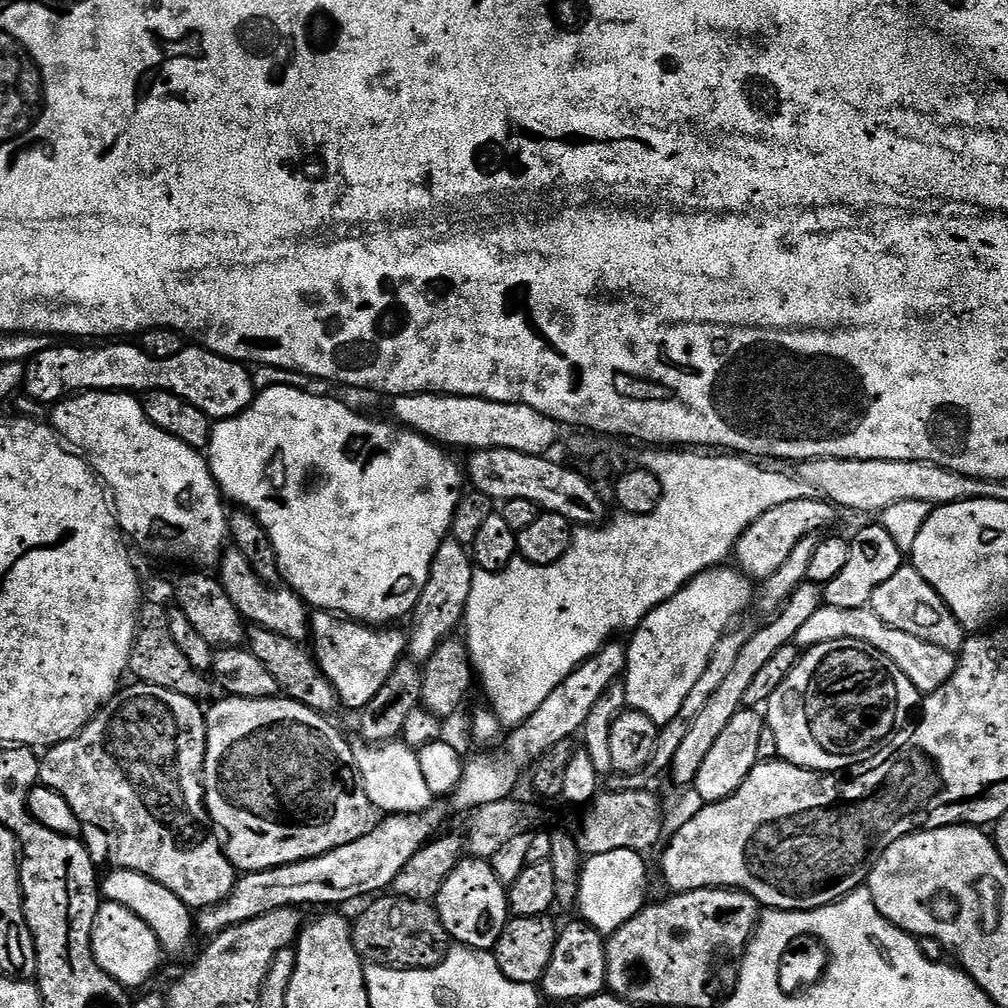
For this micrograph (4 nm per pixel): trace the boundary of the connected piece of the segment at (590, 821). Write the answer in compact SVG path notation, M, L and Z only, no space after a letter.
M608 790L597 795L585 812L588 813L576 836L576 845L585 857L612 850L632 850L644 854L647 853L647 848L654 847L656 843L659 845L664 836L666 812L665 809L660 809L660 800L652 790Z

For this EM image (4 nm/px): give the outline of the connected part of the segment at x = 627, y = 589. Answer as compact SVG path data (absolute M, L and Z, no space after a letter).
M696 450L681 452L684 453L677 458L676 464L653 463L651 465L652 473L658 478L658 482L662 482L662 490L664 491L658 510L654 510L645 516L616 514L616 517L613 515L611 519L599 526L577 527L572 533L570 550L566 550L564 557L550 566L534 566L530 562L517 558L510 561L501 572L482 572L479 570L474 572L468 607L464 612L462 624L464 628L468 627L466 643L468 652L472 656L472 667L475 675L478 677L479 683L480 680L484 683L484 692L488 695L489 700L487 703L505 729L511 730L518 727L519 724L524 724L526 718L530 718L530 714L534 714L534 710L538 710L538 706L542 706L542 702L546 702L546 698L550 698L550 694L554 694L557 686L573 670L587 662L594 654L598 654L598 650L613 638L619 637L616 636L619 632L631 633L644 621L646 614L650 614L650 610L654 610L662 602L674 598L674 594L678 594L695 576L723 565L727 561L724 559L727 556L729 559L735 553L738 538L742 538L742 534L747 528L754 522L758 522L758 518L762 518L762 514L766 514L766 510L774 510L774 506L783 506L786 502L798 502L802 498L813 498L814 496L812 488L806 486L806 482L796 479L795 475L788 473L787 476L784 472L771 472L768 468L759 468L756 465L759 463L748 458L741 458L736 454L699 456L696 453L699 451Z

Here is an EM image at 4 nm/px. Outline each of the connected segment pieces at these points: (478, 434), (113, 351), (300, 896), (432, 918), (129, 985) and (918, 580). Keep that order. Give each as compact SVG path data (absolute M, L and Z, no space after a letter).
M418 392L414 396L398 396L391 401L392 412L403 427L427 436L441 445L457 444L460 448L513 448L519 452L544 454L549 451L544 439L554 422L525 404L503 404L481 400L478 396L441 396L434 392Z
M108 342L105 348L75 348L72 344L75 343L57 343L25 363L23 394L40 404L55 406L81 392L169 392L198 406L213 421L240 415L254 399L252 376L244 369L247 367L203 346L185 346L174 358L155 360L132 342Z
M433 803L425 812L415 812L413 816L385 815L377 828L358 838L358 842L338 846L321 856L270 870L245 872L237 879L229 896L195 917L195 927L211 938L242 922L262 918L262 914L270 914L270 910L303 909L304 904L348 904L359 896L383 893L395 885L398 874L402 874L402 866L441 831L439 828L448 816L444 804L447 803Z
M384 894L372 902L357 920L351 921L352 945L358 950L361 960L383 968L410 970L433 968L444 961L450 947L450 937L446 926L442 926L442 918L429 901Z
M101 903L98 918L94 918L92 931L92 953L102 970L129 990L140 988L160 968L162 949L154 930L142 922L126 906Z
M905 566L893 574L887 582L882 582L878 590L874 590L874 598L870 605L874 614L886 622L886 626L894 626L894 630L906 630L906 634L914 634L914 638L922 638L922 642L934 642L934 646L942 646L942 650L959 653L964 647L966 629L954 618L954 614L946 606L946 602L918 574L918 570Z

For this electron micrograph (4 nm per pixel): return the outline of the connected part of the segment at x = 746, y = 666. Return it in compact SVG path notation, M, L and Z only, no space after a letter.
M807 582L799 584L794 594L790 594L790 598L784 603L784 607L773 615L776 617L765 628L753 631L749 635L746 646L738 654L732 671L728 672L728 677L718 685L718 690L714 690L714 695L711 696L710 702L706 702L706 707L698 713L698 718L694 718L685 740L682 741L682 746L678 749L678 754L674 754L674 762L670 769L670 777L672 776L674 783L684 784L680 786L695 785L696 775L698 770L702 770L706 754L710 754L710 749L714 746L714 742L718 742L722 730L726 730L730 718L734 718L734 714L738 714L744 708L746 690L754 683L754 678L762 671L762 666L766 666L766 662L770 662L770 658L774 658L774 654L778 654L782 646L793 643L798 630L802 630L802 625L823 607L825 607L824 589L821 585Z

